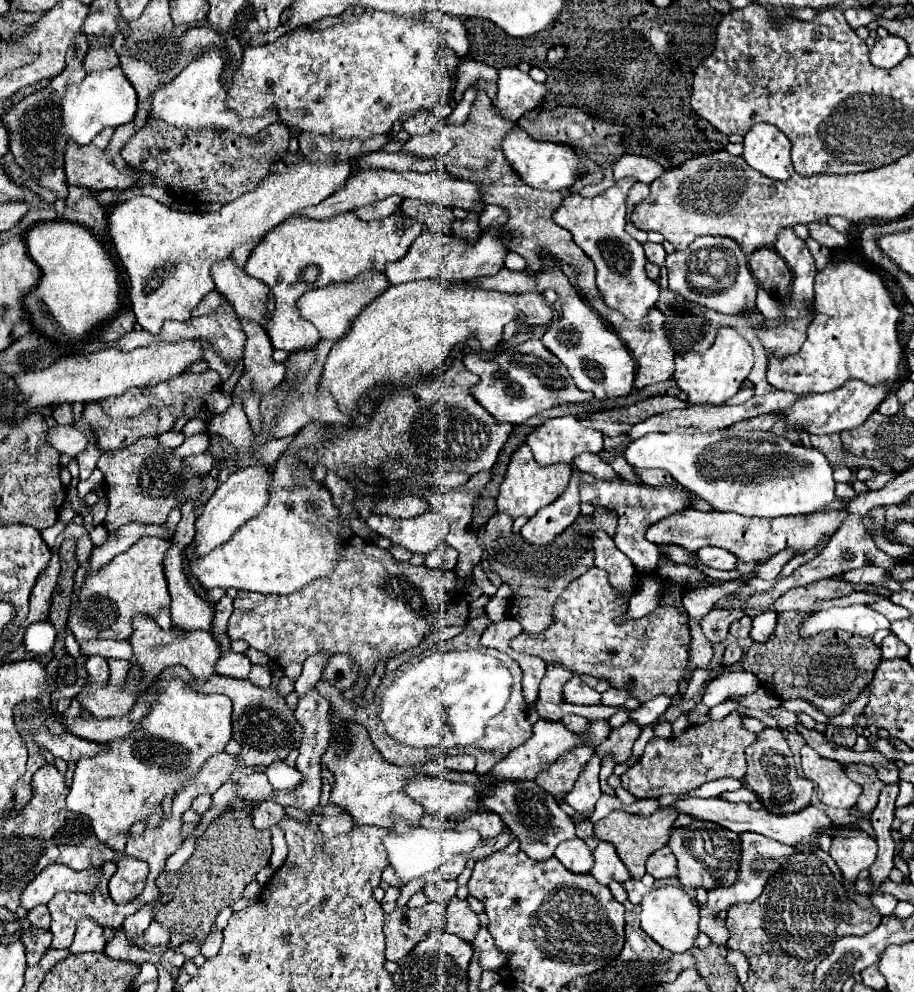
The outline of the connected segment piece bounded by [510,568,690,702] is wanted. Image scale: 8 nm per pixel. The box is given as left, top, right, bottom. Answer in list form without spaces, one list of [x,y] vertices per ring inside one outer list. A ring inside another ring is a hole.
[[[590,568],[586,574],[576,578],[556,600],[554,604],[554,622],[538,634],[522,632],[516,638],[510,640],[510,648],[514,652],[540,656],[548,664],[566,664],[566,668],[574,668],[578,674],[592,674],[596,678],[610,680],[616,688],[632,688],[632,696],[646,702],[654,696],[668,694],[674,696],[678,690],[678,680],[688,674],[688,644],[690,644],[690,628],[684,618],[684,614],[676,612],[674,608],[658,606],[652,614],[646,618],[640,618],[636,622],[620,622],[616,624],[616,618],[626,614],[628,604],[622,604],[618,596],[614,596],[614,590],[610,588],[606,572],[600,568]]]

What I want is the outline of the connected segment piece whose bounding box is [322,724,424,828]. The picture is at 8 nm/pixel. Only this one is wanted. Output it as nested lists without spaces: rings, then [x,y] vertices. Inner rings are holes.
[[[358,724],[350,726],[348,738],[352,742],[348,752],[344,752],[342,744],[332,738],[326,754],[322,756],[322,762],[330,768],[330,772],[334,774],[334,780],[336,780],[332,794],[330,794],[332,804],[346,810],[356,820],[356,824],[390,828],[392,826],[392,822],[390,822],[392,812],[398,816],[404,816],[412,824],[420,824],[424,808],[406,794],[408,782],[416,774],[414,768],[396,766],[396,764],[384,760],[380,756],[380,752],[374,748],[374,744],[368,736],[368,730],[364,726],[358,726]],[[402,806],[404,806],[404,812],[400,812]]]

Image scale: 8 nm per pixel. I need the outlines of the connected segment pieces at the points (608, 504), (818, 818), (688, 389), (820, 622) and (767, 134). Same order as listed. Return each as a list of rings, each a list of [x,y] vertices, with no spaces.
[[[574,470],[574,472],[580,476],[580,498],[582,498],[582,502],[590,502],[594,506],[610,508],[610,510],[614,510],[618,514],[618,528],[616,528],[616,536],[614,536],[616,548],[622,550],[634,562],[634,566],[638,568],[638,572],[642,572],[642,574],[654,572],[656,566],[658,566],[658,560],[660,560],[660,552],[656,550],[656,544],[652,544],[652,542],[646,540],[644,534],[646,534],[648,526],[652,526],[654,522],[658,522],[658,520],[662,520],[662,518],[666,518],[666,516],[670,516],[674,512],[680,512],[682,508],[690,506],[690,496],[692,494],[686,488],[678,486],[678,484],[672,484],[672,486],[656,486],[654,488],[654,486],[648,486],[648,484],[634,484],[630,480],[610,480],[610,482],[602,482],[602,480],[596,480],[594,476],[590,476],[586,472],[578,472],[578,470]]]
[[[680,798],[680,800],[676,800],[672,804],[672,808],[676,812],[692,814],[692,816],[696,816],[700,820],[716,822],[722,828],[728,828],[728,830],[738,832],[738,834],[740,832],[758,832],[758,834],[764,834],[766,838],[778,840],[778,842],[788,844],[788,846],[810,846],[810,844],[816,842],[816,834],[818,832],[822,832],[822,830],[830,832],[832,830],[832,822],[826,816],[826,812],[822,808],[816,808],[816,806],[804,808],[802,812],[796,812],[796,814],[790,814],[790,816],[776,816],[776,814],[766,812],[766,808],[754,810],[746,802],[732,804],[732,802],[724,802],[720,798],[710,798],[710,800],[704,800],[704,798]]]
[[[730,326],[718,328],[714,344],[706,352],[682,352],[676,356],[676,370],[672,380],[688,396],[690,404],[722,406],[746,382],[754,366],[754,348]]]
[[[852,604],[846,608],[834,606],[830,610],[808,614],[800,622],[800,636],[812,638],[818,632],[844,630],[864,638],[872,638],[878,630],[888,630],[888,628],[890,628],[890,622],[880,612],[876,612],[868,604]]]
[[[756,124],[744,136],[744,160],[754,170],[774,180],[786,180],[794,172],[790,160],[792,142],[772,124]]]

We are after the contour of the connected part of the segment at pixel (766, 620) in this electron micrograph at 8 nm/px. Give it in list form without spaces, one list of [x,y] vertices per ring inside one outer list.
[[[762,612],[762,614],[758,614],[752,620],[752,632],[750,632],[752,640],[754,642],[764,642],[770,636],[770,632],[774,630],[774,626],[776,626],[776,618],[778,618],[776,612]]]

